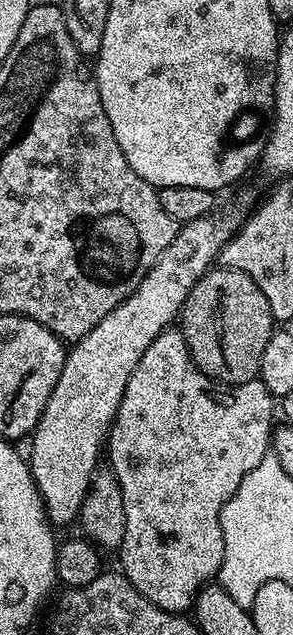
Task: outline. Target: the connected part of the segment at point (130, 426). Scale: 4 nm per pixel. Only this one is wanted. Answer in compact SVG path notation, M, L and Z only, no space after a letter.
M171 328L160 332L160 336L156 336L156 340L152 340L152 344L148 344L148 352L144 352L144 356L140 356L140 364L136 364L136 372L132 372L132 376L128 376L128 388L124 388L124 396L120 400L120 408L114 417L114 423L110 425L110 433L108 435L108 458L110 454L109 469L113 470L116 480L120 484L120 492L124 496L124 540L122 541L122 549L120 557L122 557L121 573L125 574L126 579L138 589L142 595L152 604L156 604L156 608L164 608L173 614L185 615L187 611L193 607L194 601L198 599L198 594L202 591L203 586L213 583L218 576L218 570L222 567L224 560L224 532L220 528L220 512L222 506L236 492L236 488L240 488L240 480L244 480L244 476L248 476L248 472L252 472L252 468L256 468L256 464L260 464L260 460L264 460L264 456L271 449L272 435L276 429L276 421L274 422L274 410L276 414L276 399L273 394L268 392L268 388L260 380L245 382L244 384L236 384L235 386L227 386L225 382L216 382L209 378L203 370L190 358L188 352L188 344L184 340L181 329Z

